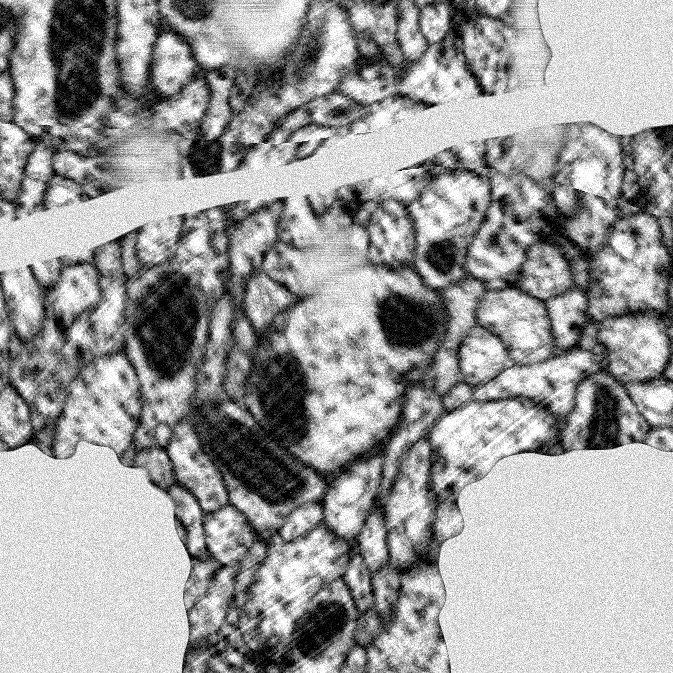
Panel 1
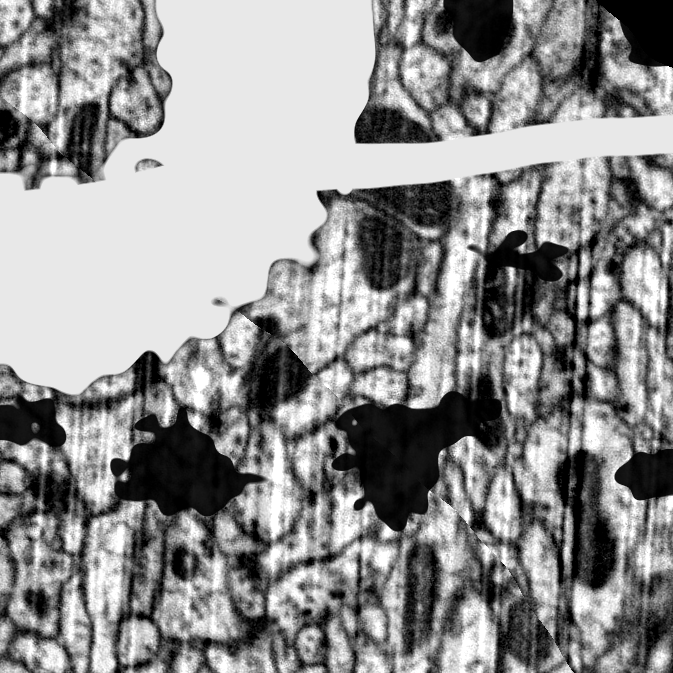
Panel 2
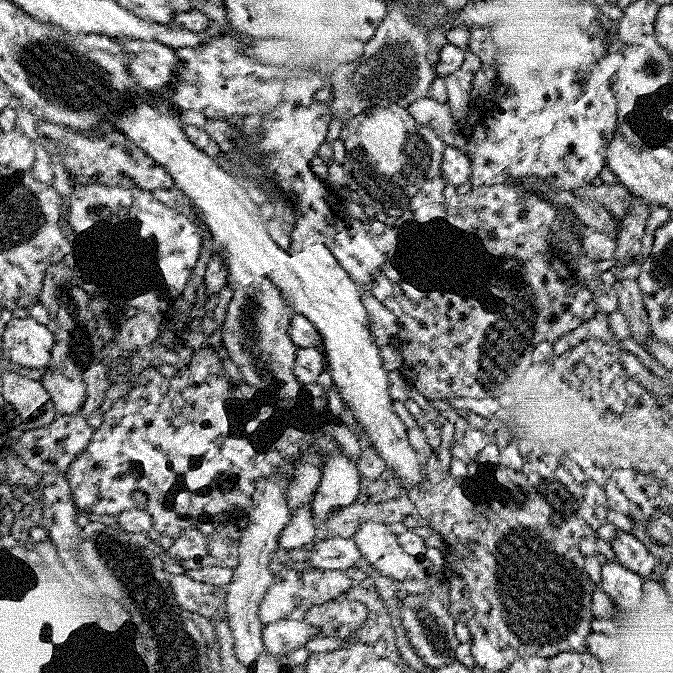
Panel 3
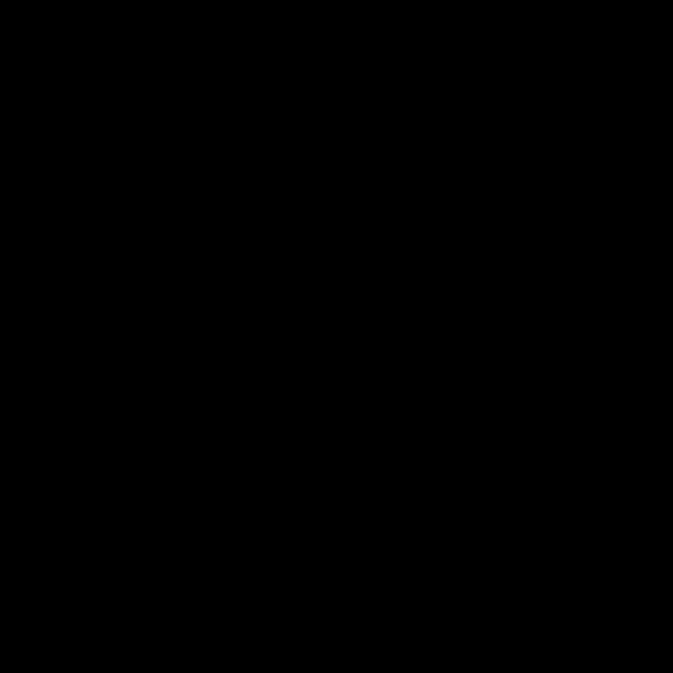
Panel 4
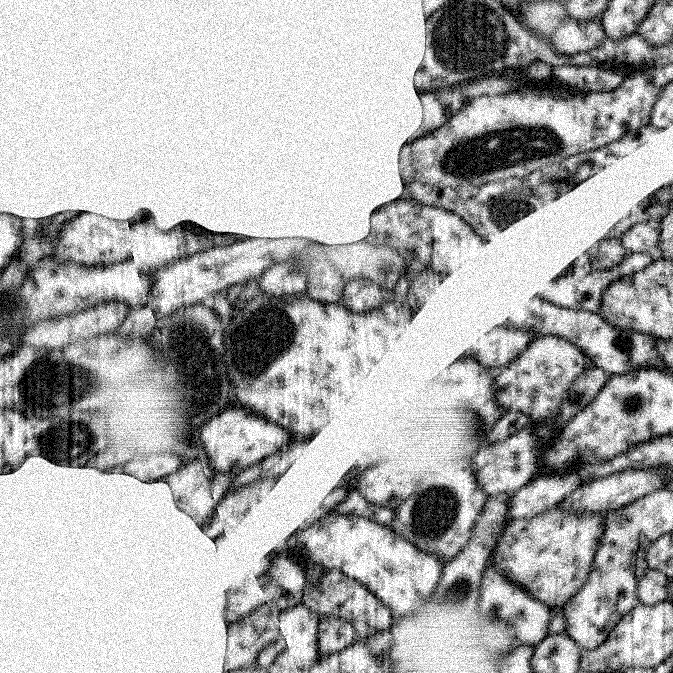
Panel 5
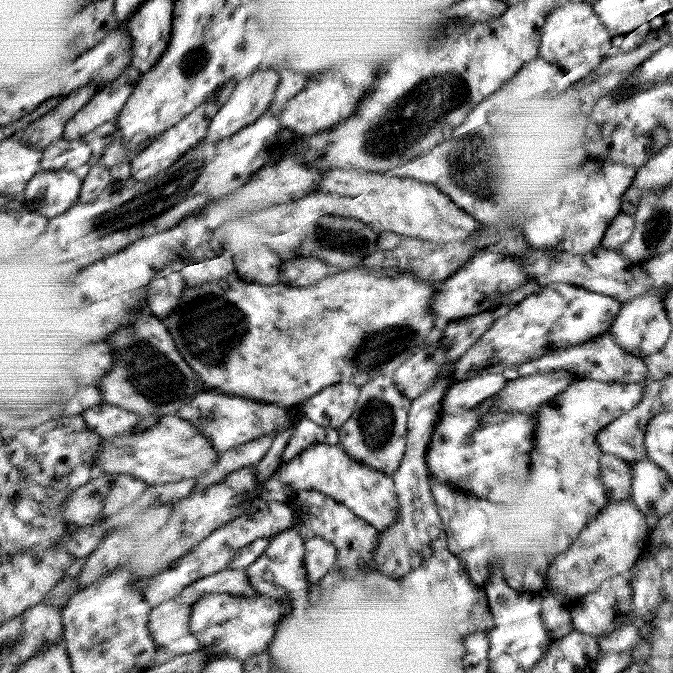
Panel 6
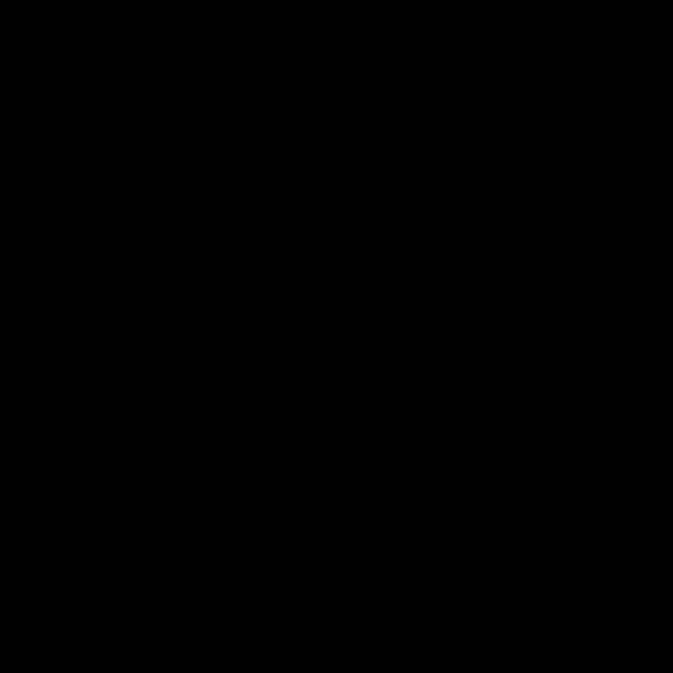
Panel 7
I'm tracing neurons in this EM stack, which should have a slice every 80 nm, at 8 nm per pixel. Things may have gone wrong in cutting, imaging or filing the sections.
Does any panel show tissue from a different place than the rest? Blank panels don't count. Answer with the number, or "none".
3

